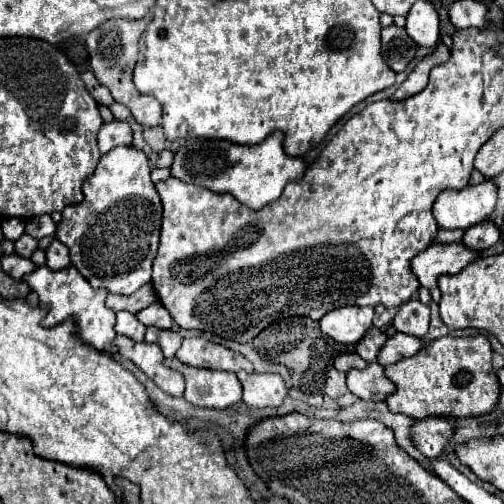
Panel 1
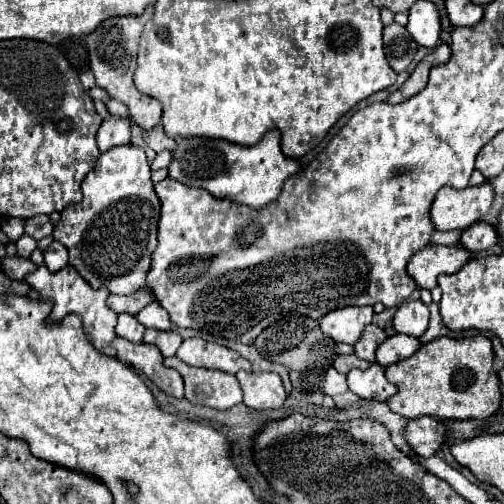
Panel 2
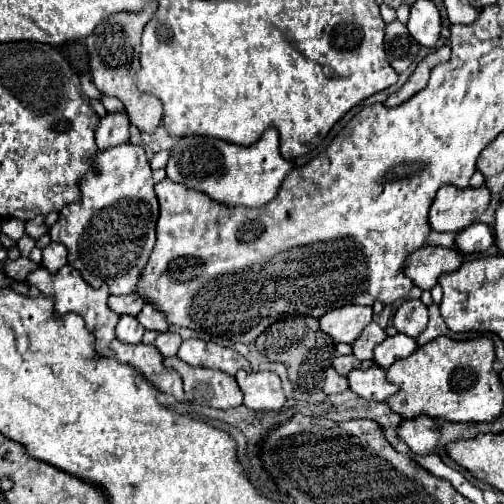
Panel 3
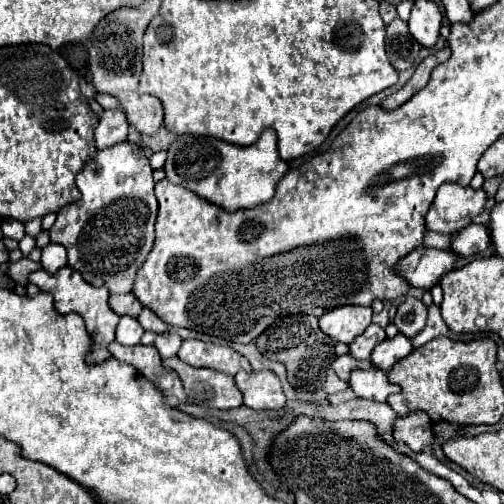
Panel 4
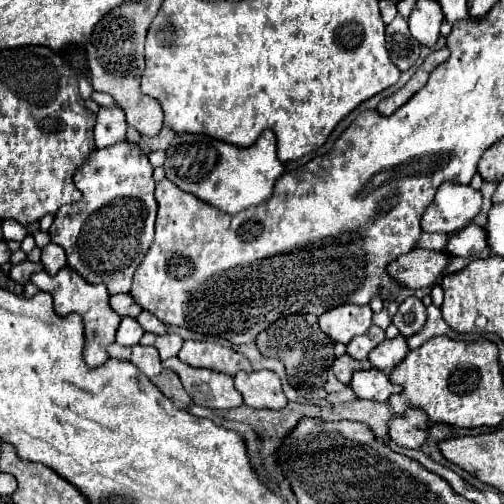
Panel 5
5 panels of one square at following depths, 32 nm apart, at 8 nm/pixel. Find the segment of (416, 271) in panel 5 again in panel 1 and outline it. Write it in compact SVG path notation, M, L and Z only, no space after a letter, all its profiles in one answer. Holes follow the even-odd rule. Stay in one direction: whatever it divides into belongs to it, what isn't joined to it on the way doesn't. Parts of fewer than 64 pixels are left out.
M462 242L452 244L430 244L416 260L412 260L412 270L424 288L434 288L438 276L442 274L458 274L470 262L480 256L478 250L468 248Z

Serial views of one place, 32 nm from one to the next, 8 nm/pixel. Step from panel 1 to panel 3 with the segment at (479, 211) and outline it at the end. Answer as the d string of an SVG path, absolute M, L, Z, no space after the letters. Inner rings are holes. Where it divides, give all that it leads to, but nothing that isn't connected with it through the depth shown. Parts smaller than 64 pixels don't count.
M444 186L432 202L428 220L436 232L460 232L474 224L490 204L490 188L452 188Z

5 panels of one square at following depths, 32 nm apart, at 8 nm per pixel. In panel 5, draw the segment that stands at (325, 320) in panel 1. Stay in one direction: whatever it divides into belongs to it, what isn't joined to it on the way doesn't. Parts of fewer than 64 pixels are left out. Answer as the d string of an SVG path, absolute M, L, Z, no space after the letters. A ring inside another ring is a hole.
M342 304L320 316L320 330L328 334L334 342L348 344L354 336L364 334L372 324L370 306Z

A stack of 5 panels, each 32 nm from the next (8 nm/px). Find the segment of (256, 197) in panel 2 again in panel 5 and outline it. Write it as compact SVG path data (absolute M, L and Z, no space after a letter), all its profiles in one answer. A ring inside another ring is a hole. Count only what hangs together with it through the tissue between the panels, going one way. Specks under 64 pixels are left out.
M264 130L256 144L248 148L232 146L210 136L178 134L166 150L164 170L166 178L176 186L228 214L236 214L240 208L262 204L272 196L276 180L284 174L284 164L276 156L276 136L272 130Z

